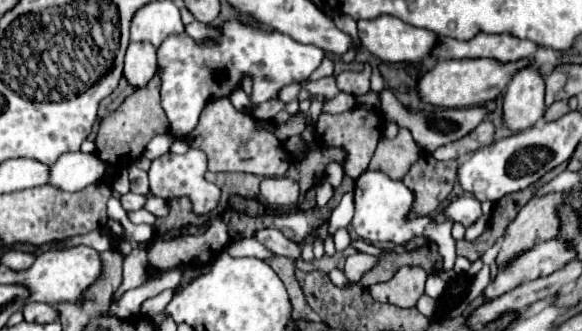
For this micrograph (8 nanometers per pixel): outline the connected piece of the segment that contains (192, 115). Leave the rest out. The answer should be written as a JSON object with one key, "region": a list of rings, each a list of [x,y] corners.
{"region":[[[239,19],[223,21],[217,39],[195,41],[187,33],[169,35],[157,49],[157,71],[161,73],[161,105],[171,123],[171,135],[181,139],[199,119],[203,107],[241,87],[243,77],[253,79],[253,105],[277,99],[281,87],[305,81],[323,61],[325,53],[315,45],[303,45],[279,31],[263,31]]]}

